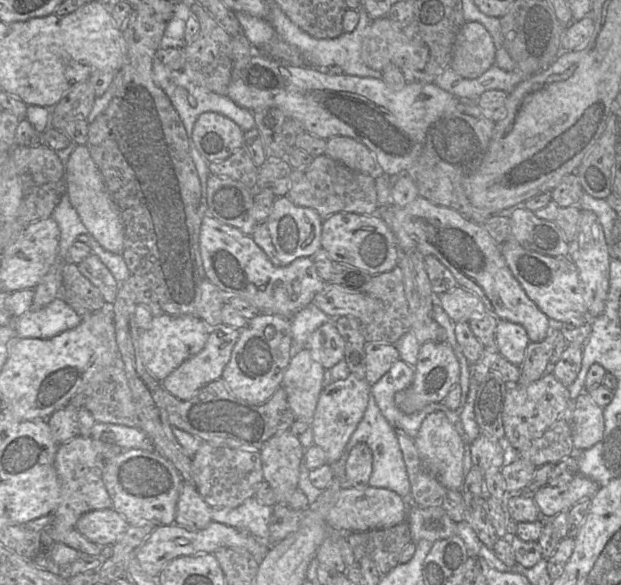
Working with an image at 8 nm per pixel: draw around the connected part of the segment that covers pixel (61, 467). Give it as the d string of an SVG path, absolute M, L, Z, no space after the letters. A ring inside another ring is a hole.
M75 437L59 444L54 466L60 482L61 494L58 506L50 516L52 519L49 531L66 533L75 529L78 520L85 514L113 508L113 502L103 482L103 471L106 463L124 449L102 440L91 437Z

